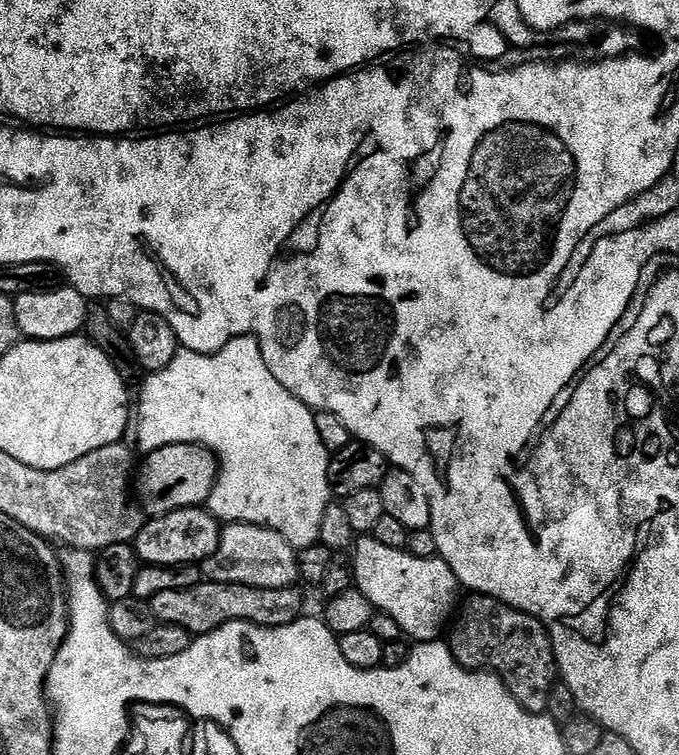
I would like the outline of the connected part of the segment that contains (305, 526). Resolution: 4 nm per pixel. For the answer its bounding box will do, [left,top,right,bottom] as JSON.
[134,336,332,549]

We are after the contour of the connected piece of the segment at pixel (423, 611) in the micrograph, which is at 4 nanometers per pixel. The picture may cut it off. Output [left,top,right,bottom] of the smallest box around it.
[354,534,458,642]

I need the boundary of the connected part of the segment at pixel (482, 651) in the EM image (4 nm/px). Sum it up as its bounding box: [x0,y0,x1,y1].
[446,594,558,713]

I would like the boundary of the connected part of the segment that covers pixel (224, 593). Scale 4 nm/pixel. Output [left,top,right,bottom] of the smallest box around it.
[150,582,305,636]

